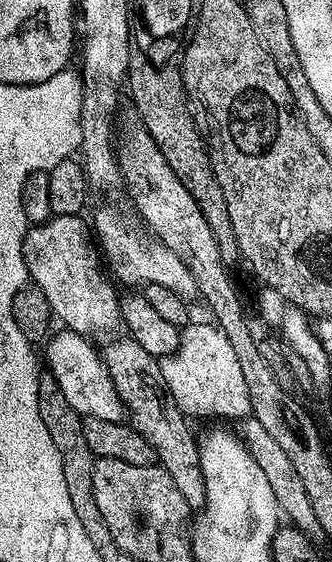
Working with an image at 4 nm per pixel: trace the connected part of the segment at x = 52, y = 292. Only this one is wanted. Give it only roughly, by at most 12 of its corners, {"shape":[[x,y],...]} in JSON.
{"shape":[[77,215],[31,226],[45,306],[87,337],[122,327],[120,295]]}

